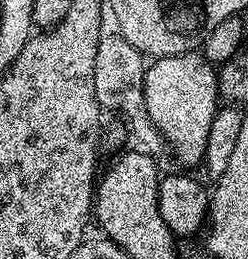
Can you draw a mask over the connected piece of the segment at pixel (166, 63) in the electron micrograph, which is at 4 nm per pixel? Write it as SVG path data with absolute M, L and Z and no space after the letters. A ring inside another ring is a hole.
M192 51L189 53L178 53L177 55L173 55L172 57L156 57L154 60L147 65L147 74L143 76L143 102L145 103L145 107L149 111L149 119L153 123L153 127L157 127L157 131L163 137L164 142L168 146L171 145L175 148L175 157L180 161L180 166L183 167L191 167L187 165L196 165L198 166L200 162L203 160L203 156L205 155L205 143L209 139L209 127L213 123L213 119L215 118L217 112L217 104L215 105L215 101L218 102L220 100L219 95L219 79L217 76L216 66L212 65L211 62L205 60L203 58L202 52Z

